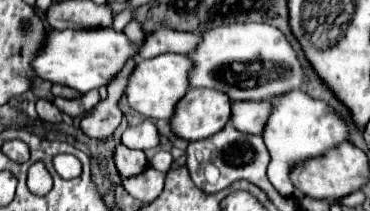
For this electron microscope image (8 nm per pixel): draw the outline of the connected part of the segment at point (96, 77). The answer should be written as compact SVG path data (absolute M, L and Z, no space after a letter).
M97 28L97 30L49 30L45 48L35 58L33 68L39 78L65 84L75 88L77 92L85 94L89 90L109 86L109 82L123 70L129 58L139 56L143 44L131 42L123 32L117 32L113 28Z

